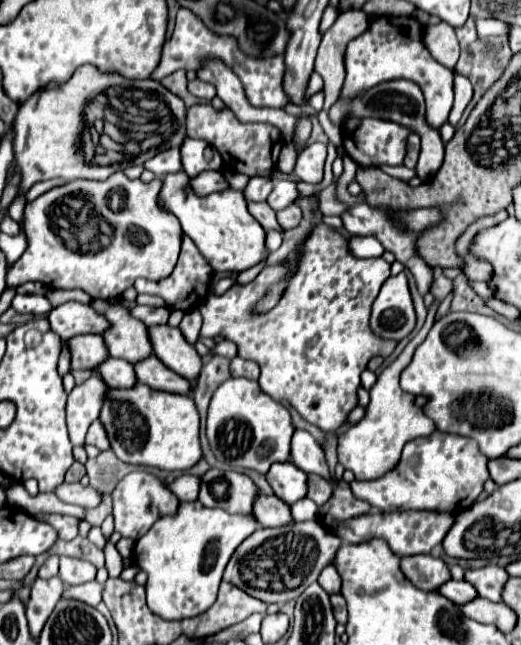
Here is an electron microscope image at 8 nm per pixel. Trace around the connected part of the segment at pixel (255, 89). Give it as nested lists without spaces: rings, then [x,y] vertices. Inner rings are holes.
[[[179,8],[177,12],[177,24],[175,24],[175,32],[173,36],[165,42],[163,46],[163,56],[161,62],[157,66],[157,70],[151,74],[153,80],[163,80],[165,76],[177,72],[177,70],[201,70],[201,62],[207,60],[221,60],[225,66],[229,66],[239,80],[245,86],[245,94],[247,98],[253,102],[253,106],[269,106],[269,108],[285,108],[287,104],[291,104],[285,88],[283,88],[283,76],[285,76],[285,54],[279,56],[271,56],[271,58],[257,58],[257,56],[249,56],[245,54],[239,44],[237,38],[231,36],[221,36],[215,34],[213,30],[209,30],[201,18],[197,18],[197,14],[193,14],[189,8]]]

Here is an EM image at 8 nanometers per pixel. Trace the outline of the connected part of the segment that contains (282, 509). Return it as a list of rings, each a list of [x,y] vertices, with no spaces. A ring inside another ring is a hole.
[[[261,494],[257,500],[255,500],[255,518],[261,526],[267,526],[267,528],[275,528],[275,526],[285,526],[285,524],[291,524],[291,508],[281,502],[277,496],[265,496]]]

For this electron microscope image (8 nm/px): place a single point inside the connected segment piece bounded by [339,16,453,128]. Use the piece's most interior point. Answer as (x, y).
(392, 47)

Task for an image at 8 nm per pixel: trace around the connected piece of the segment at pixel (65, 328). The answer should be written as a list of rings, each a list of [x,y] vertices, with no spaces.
[[[67,302],[53,308],[49,322],[51,330],[55,330],[65,342],[77,334],[105,334],[109,330],[109,320],[103,314],[79,302]]]

